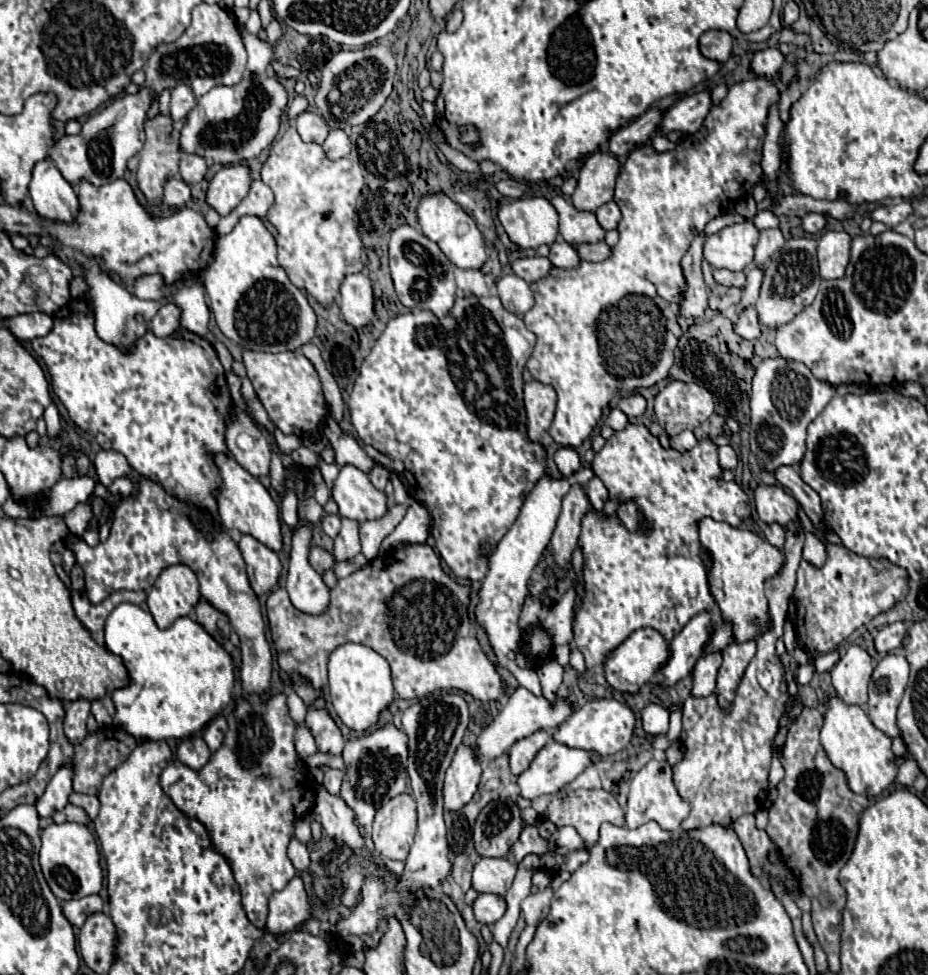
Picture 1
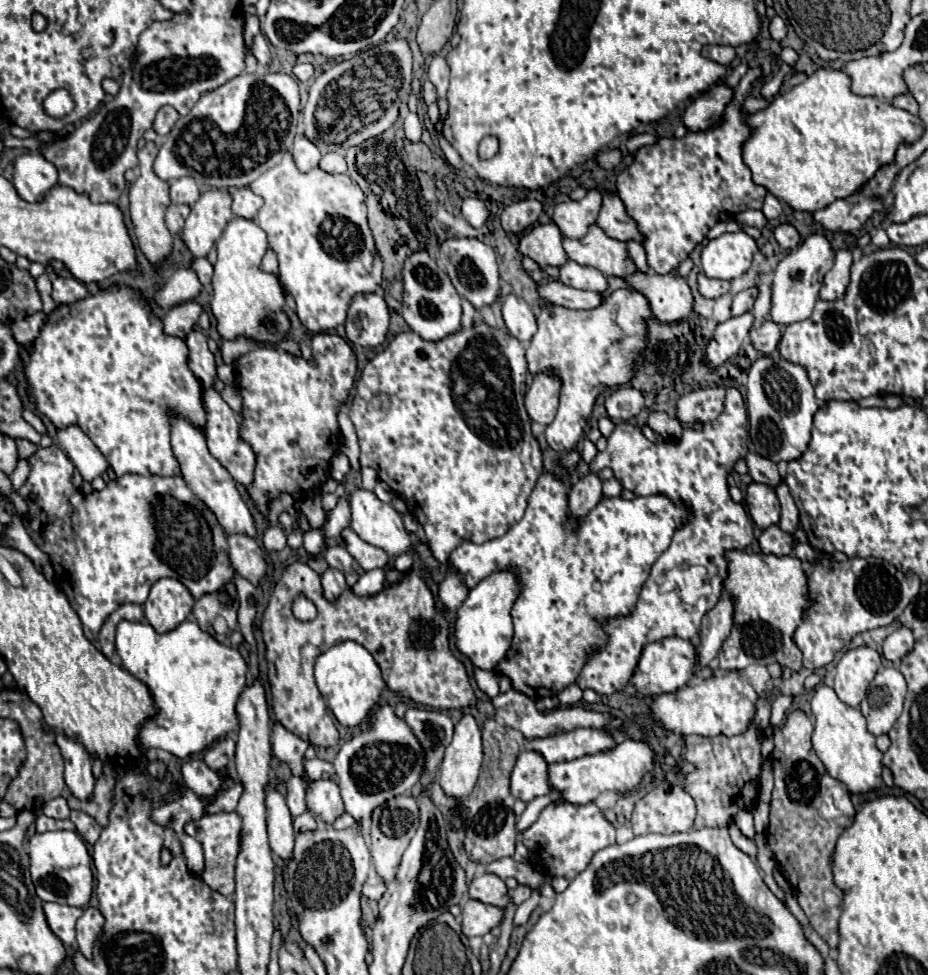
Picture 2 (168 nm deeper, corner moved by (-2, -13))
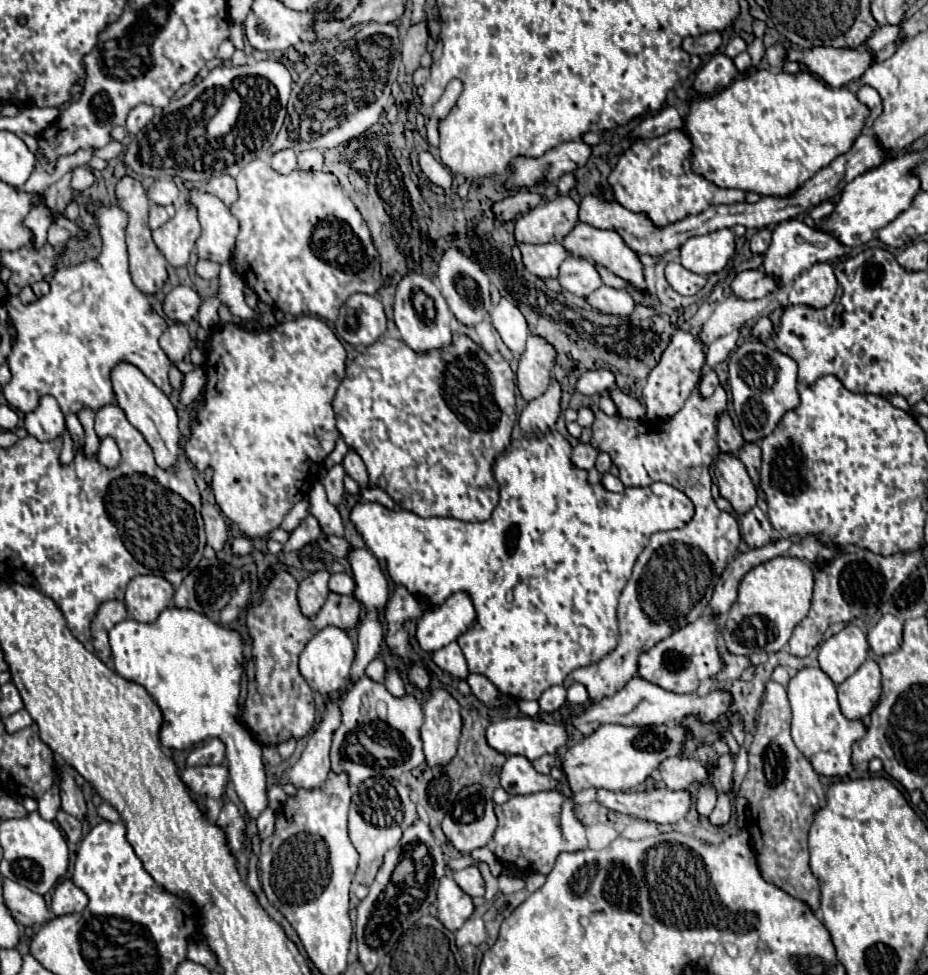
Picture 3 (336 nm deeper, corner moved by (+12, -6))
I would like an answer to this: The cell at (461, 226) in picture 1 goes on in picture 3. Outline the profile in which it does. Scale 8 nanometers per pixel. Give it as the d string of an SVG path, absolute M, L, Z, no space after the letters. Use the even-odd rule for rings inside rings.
M450 247L448 251L444 251L444 255L440 259L438 281L440 281L440 291L442 291L442 295L444 295L450 311L456 315L456 319L462 325L474 327L480 321L488 319L490 309L492 309L490 289L488 289L488 277L486 277L486 273L480 269L480 265L476 261L472 261L470 257L466 257L460 249Z

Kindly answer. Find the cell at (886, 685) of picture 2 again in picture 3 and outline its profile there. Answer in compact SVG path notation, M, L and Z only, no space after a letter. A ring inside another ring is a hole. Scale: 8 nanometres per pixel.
M866 659L856 673L836 685L840 711L848 719L866 717L880 699L880 669L872 659Z

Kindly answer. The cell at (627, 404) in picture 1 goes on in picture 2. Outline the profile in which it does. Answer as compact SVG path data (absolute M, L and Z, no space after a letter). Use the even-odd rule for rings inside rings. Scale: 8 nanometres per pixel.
M618 388L612 396L606 398L608 416L614 422L632 420L640 414L642 408L644 408L644 396L634 388Z

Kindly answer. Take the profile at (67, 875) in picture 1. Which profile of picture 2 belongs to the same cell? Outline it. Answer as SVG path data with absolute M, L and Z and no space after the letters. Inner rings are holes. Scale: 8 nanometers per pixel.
M58 830L58 832L36 834L30 838L28 854L30 854L32 882L36 886L36 894L44 902L58 902L80 908L88 906L94 890L92 856L88 854L86 842L76 832Z

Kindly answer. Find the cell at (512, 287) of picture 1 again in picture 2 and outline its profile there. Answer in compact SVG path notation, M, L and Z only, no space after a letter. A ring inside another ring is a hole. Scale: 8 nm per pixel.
M514 292L502 300L502 316L510 334L520 342L528 342L536 334L536 316L530 304Z

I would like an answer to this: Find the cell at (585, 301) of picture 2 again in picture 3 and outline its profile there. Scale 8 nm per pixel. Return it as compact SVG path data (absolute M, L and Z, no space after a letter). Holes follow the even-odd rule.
M606 285L594 291L586 301L598 311L608 315L618 315L618 317L628 317L636 307L632 295L626 289L614 289Z

